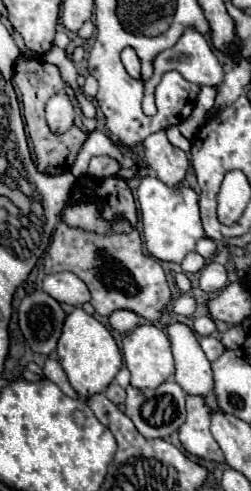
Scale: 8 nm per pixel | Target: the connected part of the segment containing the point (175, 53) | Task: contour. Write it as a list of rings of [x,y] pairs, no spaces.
[[[187,28],[187,30],[183,32],[181,40],[179,40],[173,48],[169,48],[169,50],[165,50],[165,52],[159,52],[159,54],[153,58],[153,68],[155,68],[155,72],[153,72],[153,76],[151,76],[151,82],[145,82],[145,95],[147,96],[144,96],[143,112],[147,116],[153,116],[156,112],[154,99],[148,99],[154,96],[149,95],[154,95],[155,84],[157,84],[157,82],[161,80],[161,76],[163,76],[165,72],[169,72],[169,70],[181,72],[189,82],[195,82],[195,84],[199,84],[199,86],[219,86],[221,80],[223,80],[221,64],[217,62],[217,58],[215,58],[215,54],[213,54],[211,46],[207,44],[205,36],[199,34],[195,28]]]

